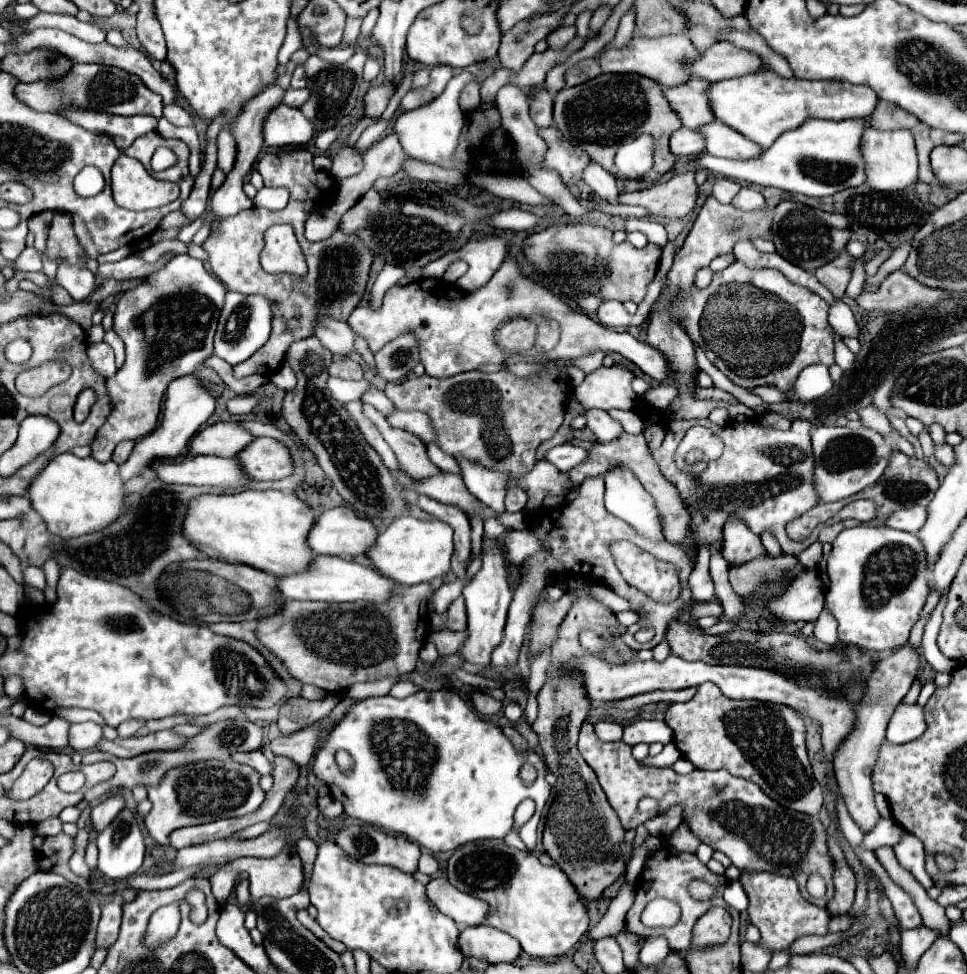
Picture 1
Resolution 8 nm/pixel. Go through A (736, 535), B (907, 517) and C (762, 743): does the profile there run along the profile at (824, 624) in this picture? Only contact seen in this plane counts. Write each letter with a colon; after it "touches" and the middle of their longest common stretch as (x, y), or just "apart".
A: apart
B: apart
C: apart

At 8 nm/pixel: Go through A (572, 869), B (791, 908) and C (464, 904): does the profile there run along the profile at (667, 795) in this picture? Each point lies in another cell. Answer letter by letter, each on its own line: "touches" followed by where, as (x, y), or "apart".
A: touches (597, 779)
B: touches (790, 876)
C: apart

